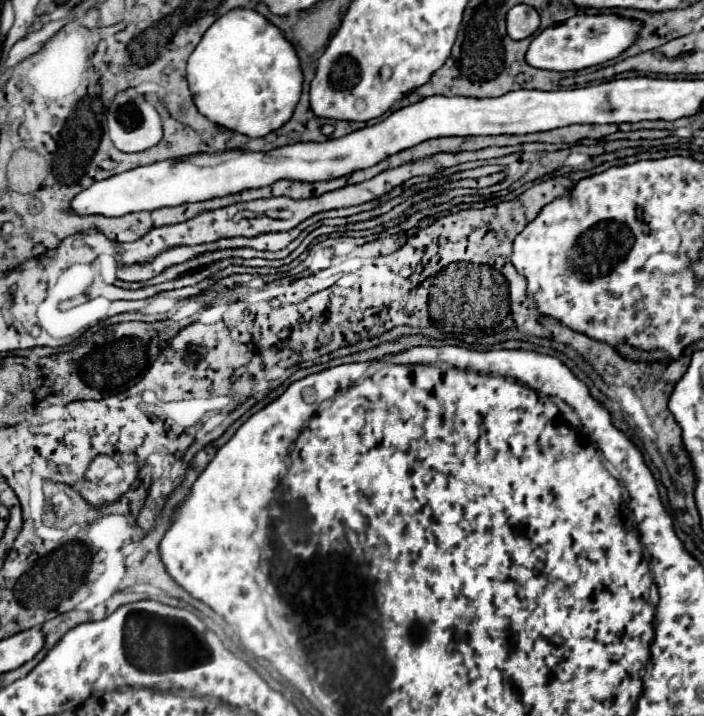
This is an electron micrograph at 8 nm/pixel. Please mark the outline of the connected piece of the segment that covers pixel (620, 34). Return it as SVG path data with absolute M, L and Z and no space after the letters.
M575 15L565 23L543 29L531 41L525 61L537 69L579 71L619 57L631 45L631 41L635 41L637 31L639 21L629 21L617 15Z

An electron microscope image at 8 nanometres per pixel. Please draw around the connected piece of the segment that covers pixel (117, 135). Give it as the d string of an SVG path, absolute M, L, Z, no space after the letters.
M127 89L113 99L113 105L107 111L107 125L109 125L109 135L113 145L123 153L139 153L139 151L151 149L163 137L159 113L135 89Z

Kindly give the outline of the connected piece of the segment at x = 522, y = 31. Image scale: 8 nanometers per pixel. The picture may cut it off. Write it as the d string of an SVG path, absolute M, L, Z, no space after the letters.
M515 5L505 17L505 25L511 39L525 39L539 27L539 15L529 5Z

